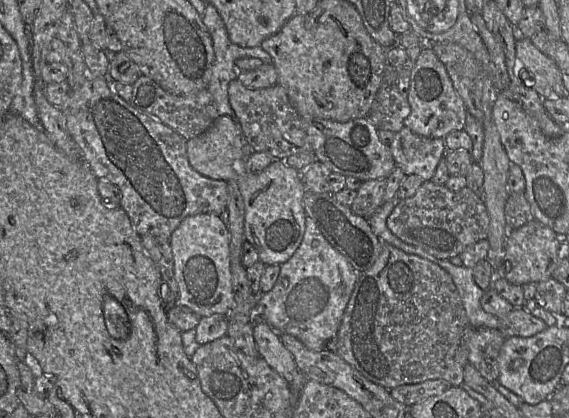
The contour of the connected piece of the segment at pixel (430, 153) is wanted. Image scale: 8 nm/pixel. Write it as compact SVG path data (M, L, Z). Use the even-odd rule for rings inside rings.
M404 126L389 144L395 164L405 175L431 181L447 151L443 139L425 137Z

